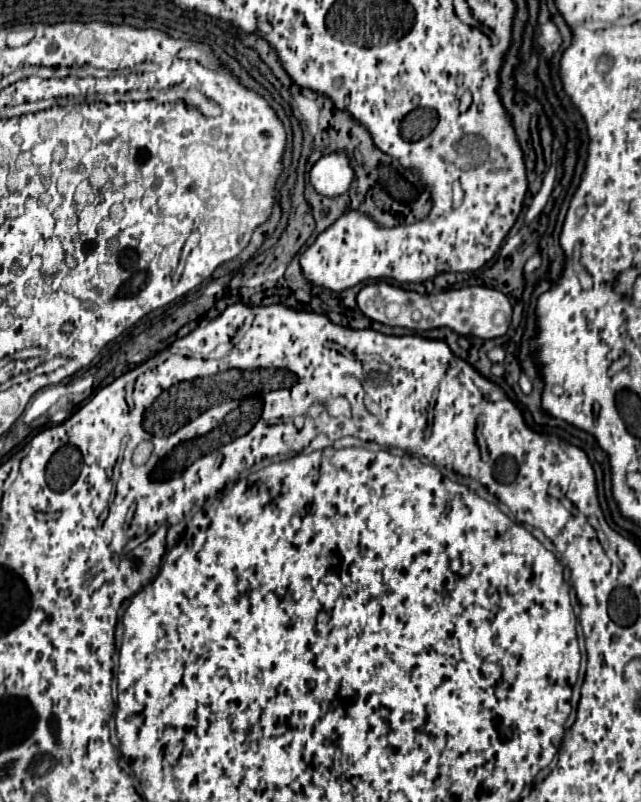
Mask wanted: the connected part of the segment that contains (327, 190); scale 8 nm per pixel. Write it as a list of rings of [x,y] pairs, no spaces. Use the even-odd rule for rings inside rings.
[[[344,153],[324,155],[310,169],[310,181],[314,189],[326,197],[336,197],[344,193],[350,187],[352,177],[354,177],[354,171]]]

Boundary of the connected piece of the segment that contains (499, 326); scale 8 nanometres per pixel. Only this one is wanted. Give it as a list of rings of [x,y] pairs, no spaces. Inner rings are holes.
[[[368,283],[358,293],[360,311],[372,321],[390,327],[408,327],[416,331],[450,327],[460,335],[474,335],[480,339],[494,339],[508,331],[512,323],[512,305],[508,297],[492,287],[450,288],[436,295],[420,295],[416,291],[406,291],[390,283]]]

